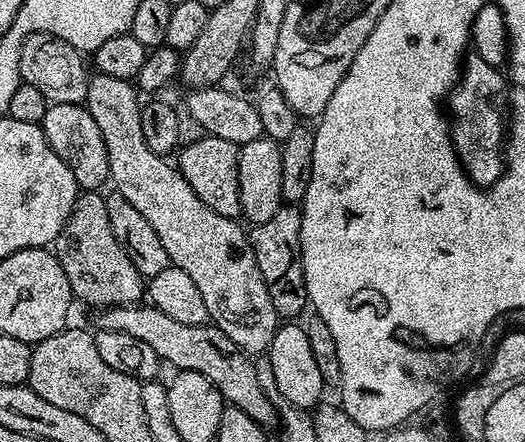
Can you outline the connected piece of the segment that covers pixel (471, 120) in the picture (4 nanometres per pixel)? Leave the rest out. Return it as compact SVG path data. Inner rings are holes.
M469 53L463 60L456 87L447 96L449 134L457 160L469 180L482 189L500 179L503 170L503 148L507 143L507 111L503 106L506 91L506 76L479 55Z

